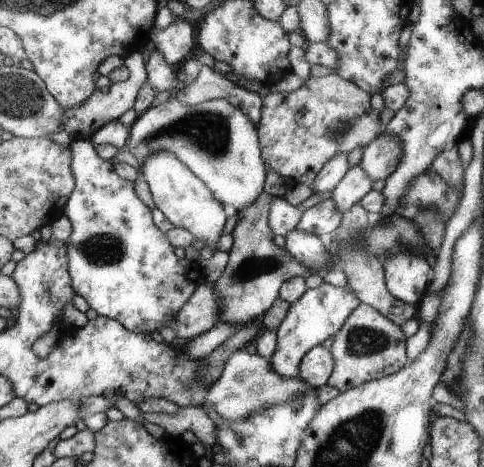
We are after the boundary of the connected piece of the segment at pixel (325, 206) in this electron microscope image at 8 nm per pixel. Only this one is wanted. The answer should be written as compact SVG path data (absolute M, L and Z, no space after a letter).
M325 198L321 202L305 209L297 222L295 229L309 231L321 236L323 233L331 233L340 223L342 214L331 199Z

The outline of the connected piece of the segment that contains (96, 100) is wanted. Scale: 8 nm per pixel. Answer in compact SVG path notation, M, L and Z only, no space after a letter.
M133 51L123 58L123 64L128 68L129 74L125 80L118 83L111 83L107 92L101 92L99 89L93 89L89 96L85 97L81 104L73 105L62 112L64 121L58 128L59 131L66 132L71 140L88 139L98 128L101 128L106 122L117 120L123 112L132 108L134 98L139 87L146 80L146 70L143 64L143 58L140 51Z

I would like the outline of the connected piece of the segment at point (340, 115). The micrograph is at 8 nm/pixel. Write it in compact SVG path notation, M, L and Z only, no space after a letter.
M337 73L329 74L323 77L308 76L301 87L294 91L285 91L280 93L267 93L261 100L259 120L256 124L257 134L259 137L260 153L265 170L274 170L278 175L281 175L289 185L304 184L310 186L313 179L317 176L318 172L323 168L325 162L329 160L335 153L349 153L356 146L365 146L376 134L381 132L381 126L377 122L379 111L371 108L369 105L370 94L361 90L357 85L352 82L342 79Z

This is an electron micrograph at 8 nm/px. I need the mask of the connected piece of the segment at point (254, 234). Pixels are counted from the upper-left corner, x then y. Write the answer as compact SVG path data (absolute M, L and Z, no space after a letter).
M262 190L252 203L233 212L237 214L237 222L230 233L232 245L228 251L228 261L221 276L211 283L218 300L216 324L225 321L243 326L257 317L262 317L278 297L278 290L284 280L291 277L305 279L310 275L310 270L294 259L285 247L277 247L273 243L269 224L266 223L270 198L271 196Z

